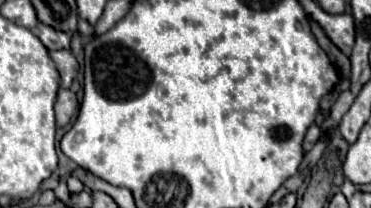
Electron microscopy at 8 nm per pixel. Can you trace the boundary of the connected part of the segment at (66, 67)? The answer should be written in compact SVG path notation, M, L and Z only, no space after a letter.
M65 49L49 51L49 55L51 55L51 59L55 61L57 71L59 71L59 75L61 75L61 87L71 87L71 81L75 79L77 69L79 69L77 59L71 55L71 51L65 51Z

